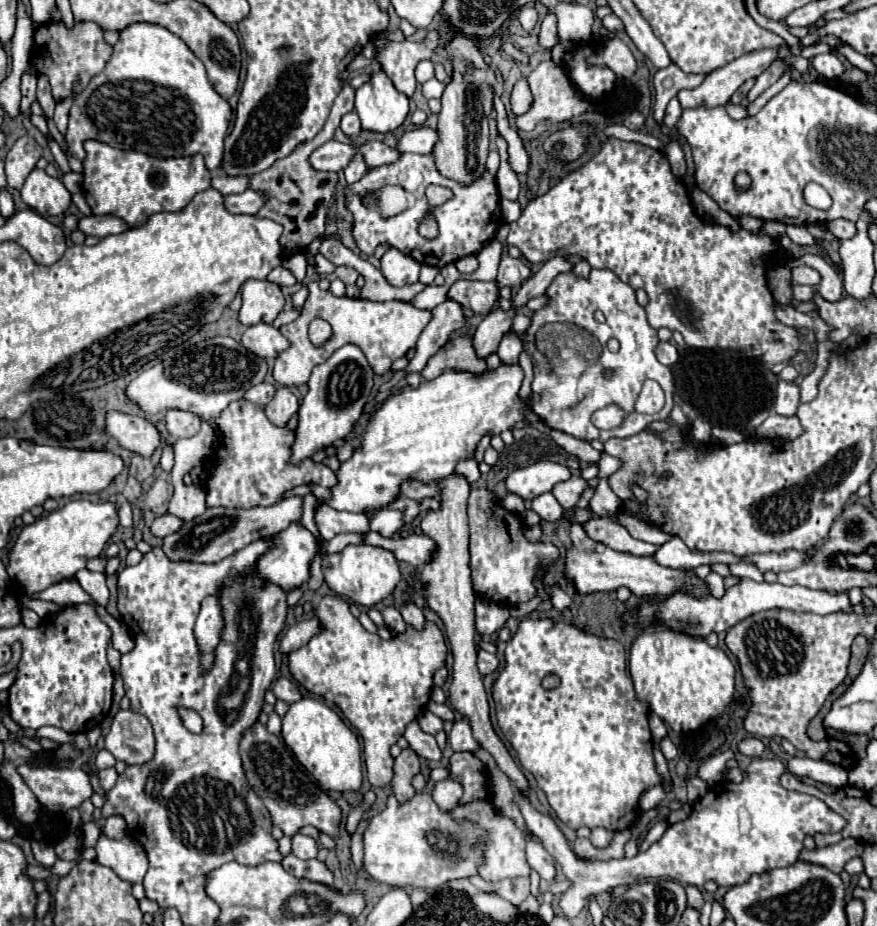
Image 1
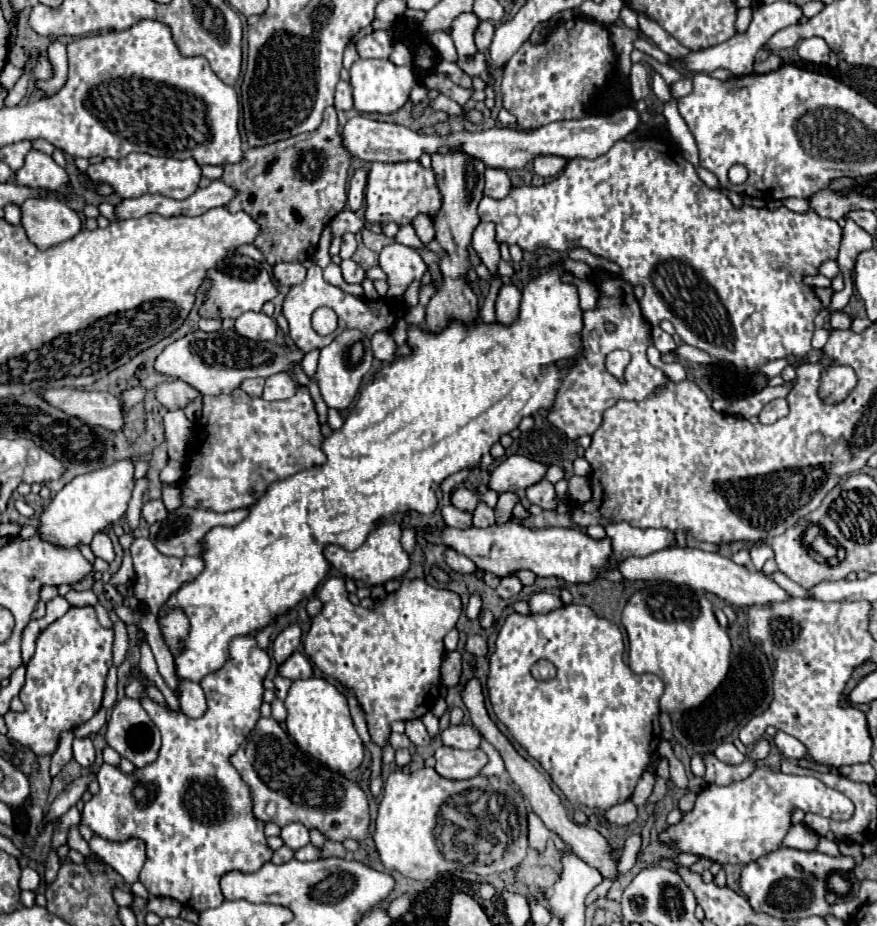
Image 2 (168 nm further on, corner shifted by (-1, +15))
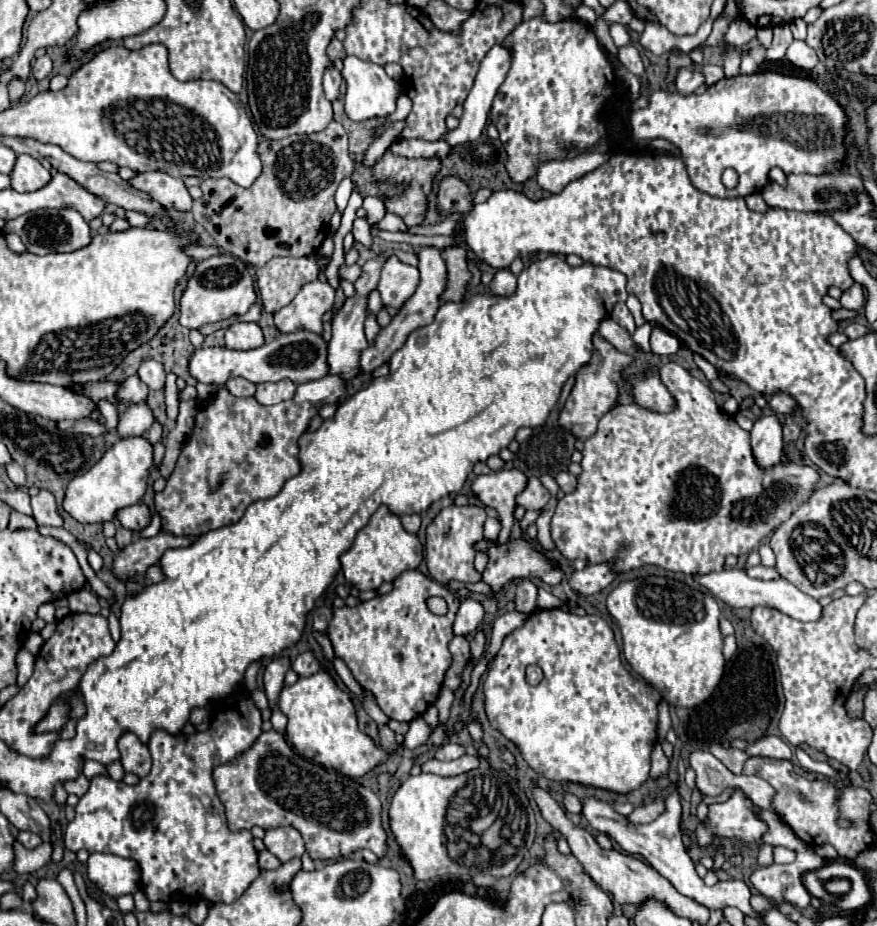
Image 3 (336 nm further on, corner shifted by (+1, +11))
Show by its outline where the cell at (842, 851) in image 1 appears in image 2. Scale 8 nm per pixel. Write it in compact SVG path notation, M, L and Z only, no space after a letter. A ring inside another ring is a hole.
M794 825L788 835L784 837L782 845L784 847L792 847L792 849L804 849L804 851L814 851L816 845L820 841L818 833L812 833L812 829L808 829L806 825Z

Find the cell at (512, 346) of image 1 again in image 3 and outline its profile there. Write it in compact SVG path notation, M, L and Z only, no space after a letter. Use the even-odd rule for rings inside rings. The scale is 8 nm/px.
M500 269L496 271L492 283L490 283L490 289L494 295L510 295L514 293L516 289L516 275L508 269Z

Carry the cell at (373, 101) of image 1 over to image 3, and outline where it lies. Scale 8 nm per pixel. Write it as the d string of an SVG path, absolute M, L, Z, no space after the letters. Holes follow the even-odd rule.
M344 57L342 77L346 81L346 97L344 97L344 111L352 121L366 121L372 117L386 117L396 109L396 99L400 95L400 87L394 79L390 79L384 67L362 61L358 57Z

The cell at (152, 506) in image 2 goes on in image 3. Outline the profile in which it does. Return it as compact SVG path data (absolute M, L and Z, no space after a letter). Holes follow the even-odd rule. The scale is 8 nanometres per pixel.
M144 503L122 507L122 509L118 509L116 517L122 523L122 527L126 527L130 531L142 531L150 523L150 511Z

